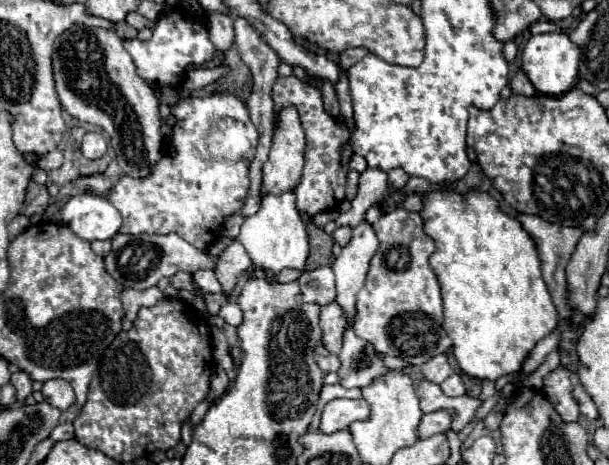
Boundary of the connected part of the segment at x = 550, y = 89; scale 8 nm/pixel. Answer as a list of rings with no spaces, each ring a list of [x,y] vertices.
[[[536,34],[526,42],[522,50],[522,70],[526,72],[534,88],[546,96],[560,96],[576,86],[578,62],[580,50],[574,42],[570,42],[566,34]]]

